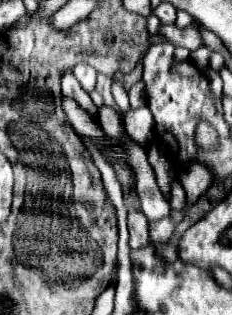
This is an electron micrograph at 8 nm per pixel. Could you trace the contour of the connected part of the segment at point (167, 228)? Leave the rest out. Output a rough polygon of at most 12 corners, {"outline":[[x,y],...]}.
{"outline":[[170,214],[150,222],[150,242],[168,242],[176,224]]}

